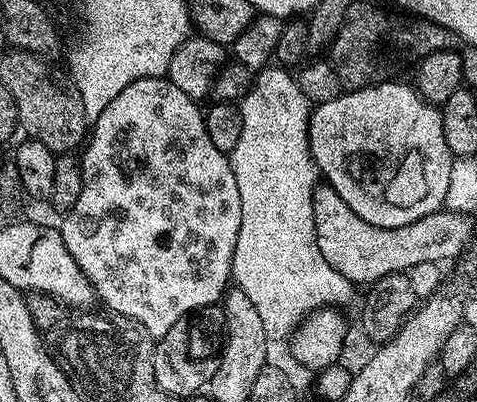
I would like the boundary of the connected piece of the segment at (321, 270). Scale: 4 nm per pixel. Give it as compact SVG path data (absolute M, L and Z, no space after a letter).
M268 65L254 76L251 91L239 103L241 118L243 119L242 132L232 153L228 154L231 167L235 171L235 183L239 183L239 203L241 204L239 239L235 243L231 277L235 282L236 288L241 289L243 295L247 295L247 299L251 299L252 305L255 306L255 311L259 311L259 319L263 322L263 331L274 342L281 341L284 337L285 340L292 338L299 324L317 309L344 307L343 305L352 299L353 292L355 292L353 282L348 281L343 275L339 275L339 271L335 271L335 267L331 267L331 263L327 263L327 259L323 259L323 255L317 246L315 219L313 218L313 191L319 184L319 174L317 172L317 165L313 162L313 156L309 150L309 114L311 112L311 102L307 95L300 89L296 76L294 74L289 75L288 73L290 72L286 68L277 65Z

